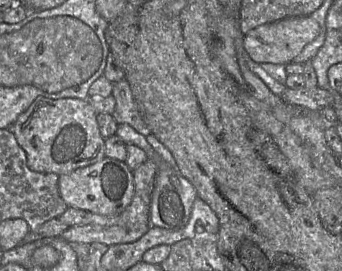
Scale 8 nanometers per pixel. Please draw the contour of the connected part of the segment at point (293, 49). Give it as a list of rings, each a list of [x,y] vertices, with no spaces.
[[[296,16],[268,22],[250,30],[244,40],[245,49],[258,64],[287,65],[320,33],[320,26],[311,16]]]

